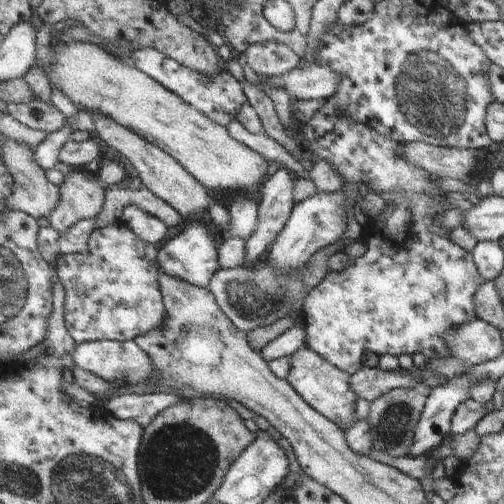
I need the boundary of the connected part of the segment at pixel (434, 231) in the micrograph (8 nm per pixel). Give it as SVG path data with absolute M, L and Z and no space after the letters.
M344 115L333 121L325 135L308 143L305 144L305 158L313 163L326 160L345 178L344 188L359 189L360 197L368 191L376 193L383 199L383 209L377 219L357 211L363 226L360 238L363 242L372 241L367 243L367 252L349 261L340 272L327 273L317 286L308 290L299 314L305 345L326 364L347 375L353 375L363 367L366 351L377 357L398 357L415 352L421 352L425 359L448 356L442 342L444 335L456 325L476 318L472 297L483 280L476 272L470 254L447 239L446 233L451 230L431 225L429 215L449 209L437 204L437 200L441 200L440 189L432 184L432 177L409 167L398 158L401 143L379 137L363 124L353 123Z

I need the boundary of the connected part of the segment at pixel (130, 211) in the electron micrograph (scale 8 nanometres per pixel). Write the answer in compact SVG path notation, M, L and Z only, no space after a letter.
M130 205L124 209L121 222L141 238L149 247L161 242L169 228L159 218L144 212L139 206Z

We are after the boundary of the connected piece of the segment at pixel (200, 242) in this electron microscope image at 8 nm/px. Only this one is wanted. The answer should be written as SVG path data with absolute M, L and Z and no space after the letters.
M197 219L184 220L183 224L184 229L156 252L157 262L170 275L181 277L188 284L205 287L211 274L219 269L213 230L207 226L207 222L197 222Z

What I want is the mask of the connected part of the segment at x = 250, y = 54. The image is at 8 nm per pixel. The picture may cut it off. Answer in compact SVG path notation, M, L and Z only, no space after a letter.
M277 42L251 44L240 59L258 75L279 77L293 71L300 62L289 48Z

